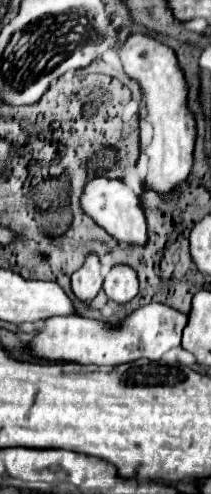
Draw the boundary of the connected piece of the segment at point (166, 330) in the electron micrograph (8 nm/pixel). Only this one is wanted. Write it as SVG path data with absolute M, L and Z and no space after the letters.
M151 303L135 313L115 329L103 321L83 317L49 317L43 327L35 331L35 337L27 341L27 349L33 357L43 361L75 361L79 365L121 365L137 359L157 361L169 349L181 345L181 331L187 325L187 315L177 313L161 303Z

